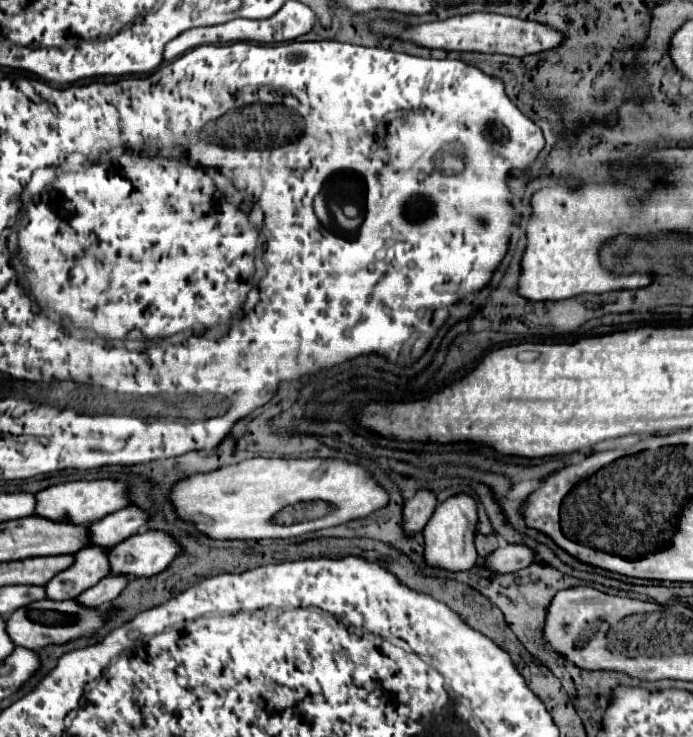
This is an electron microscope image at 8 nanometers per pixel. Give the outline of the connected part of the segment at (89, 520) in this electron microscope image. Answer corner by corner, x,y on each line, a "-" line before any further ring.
102,479
102,481
72,481
48,487
36,497
36,515
50,519
50,521
68,521
72,525
92,525
96,519
102,519
104,515
124,509
128,505
126,499
126,485
122,481

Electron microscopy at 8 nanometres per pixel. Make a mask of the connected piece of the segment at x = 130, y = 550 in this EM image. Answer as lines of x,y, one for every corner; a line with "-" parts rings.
144,531
110,549
110,573
126,577
152,577
164,571
178,553
180,547
168,533

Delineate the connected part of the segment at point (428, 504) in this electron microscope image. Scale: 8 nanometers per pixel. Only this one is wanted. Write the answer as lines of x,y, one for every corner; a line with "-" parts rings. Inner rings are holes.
420,489
414,497
410,497
404,503
402,519
404,519
404,533
416,535
424,529
428,519
432,517
432,511
436,509
436,495
428,489

